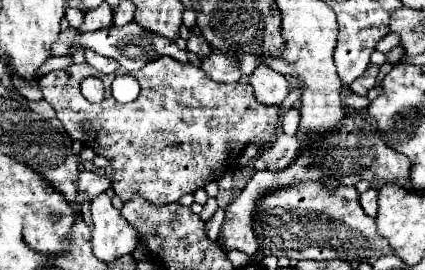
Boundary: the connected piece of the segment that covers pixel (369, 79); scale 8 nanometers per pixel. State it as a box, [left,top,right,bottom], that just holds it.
[350,64,380,96]

